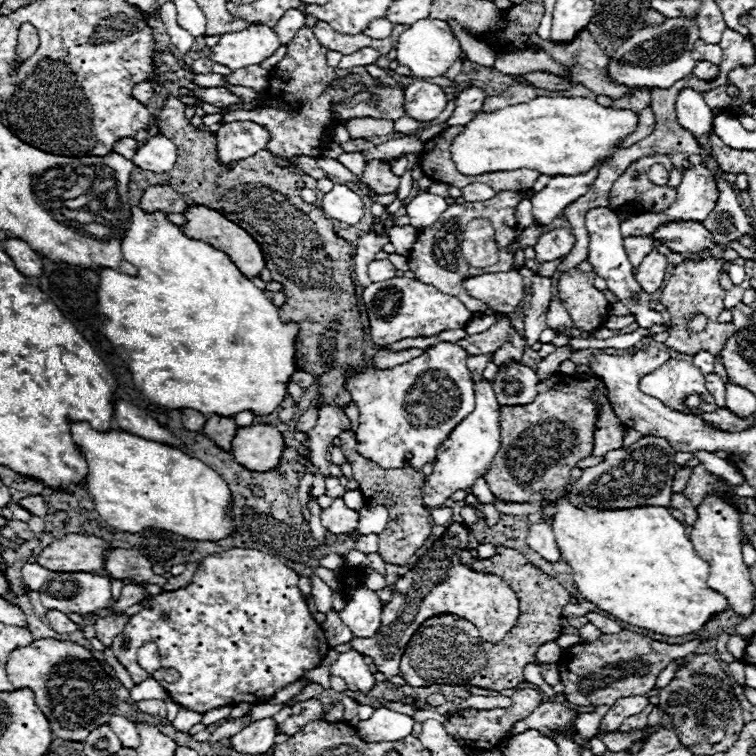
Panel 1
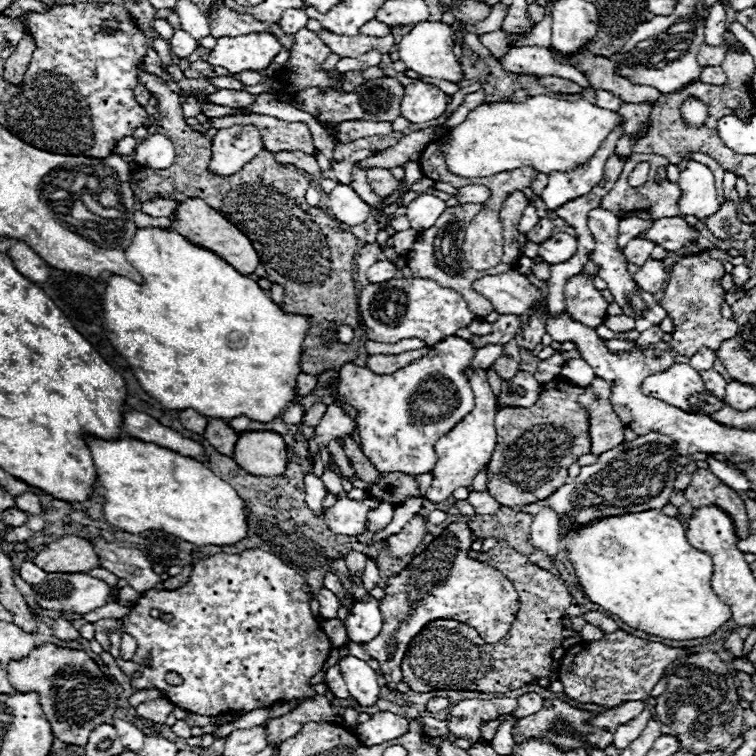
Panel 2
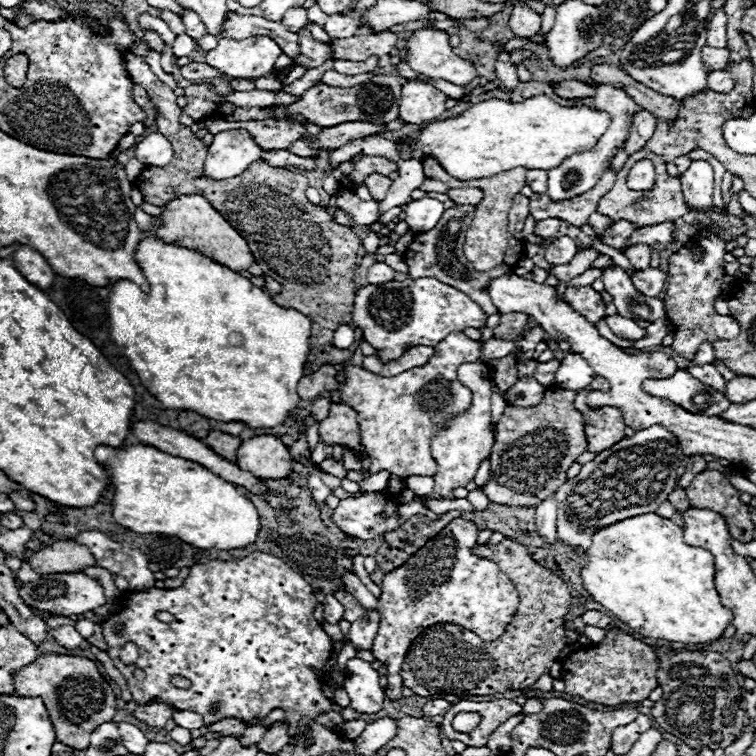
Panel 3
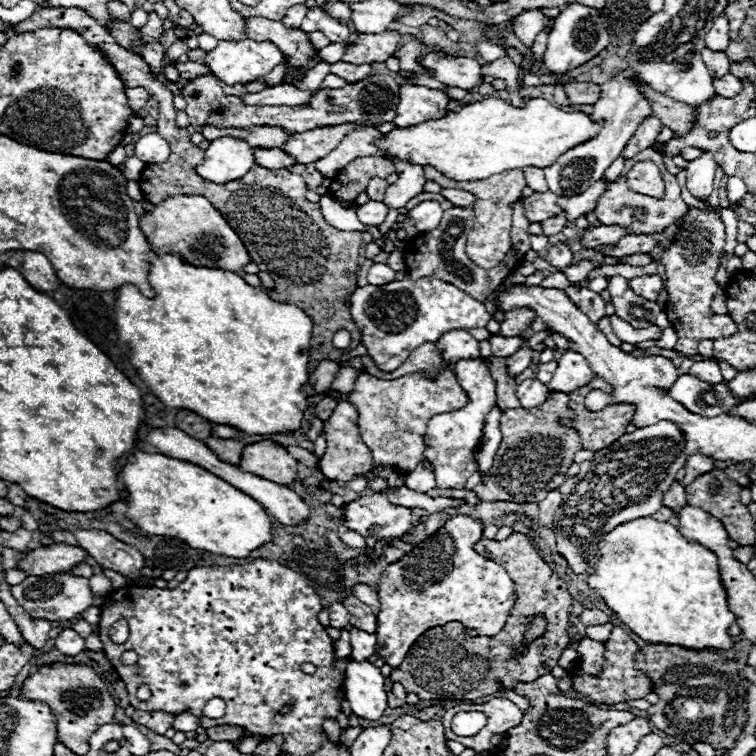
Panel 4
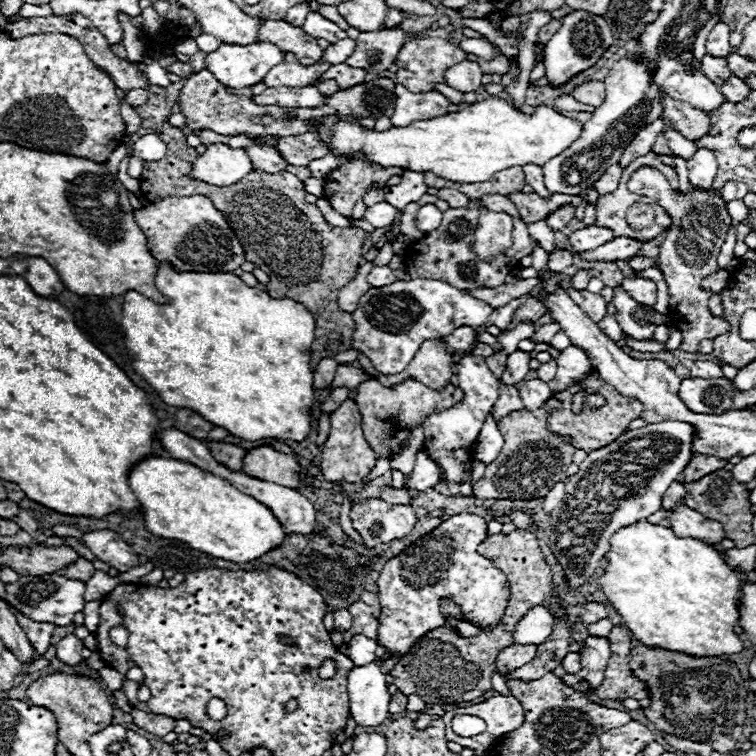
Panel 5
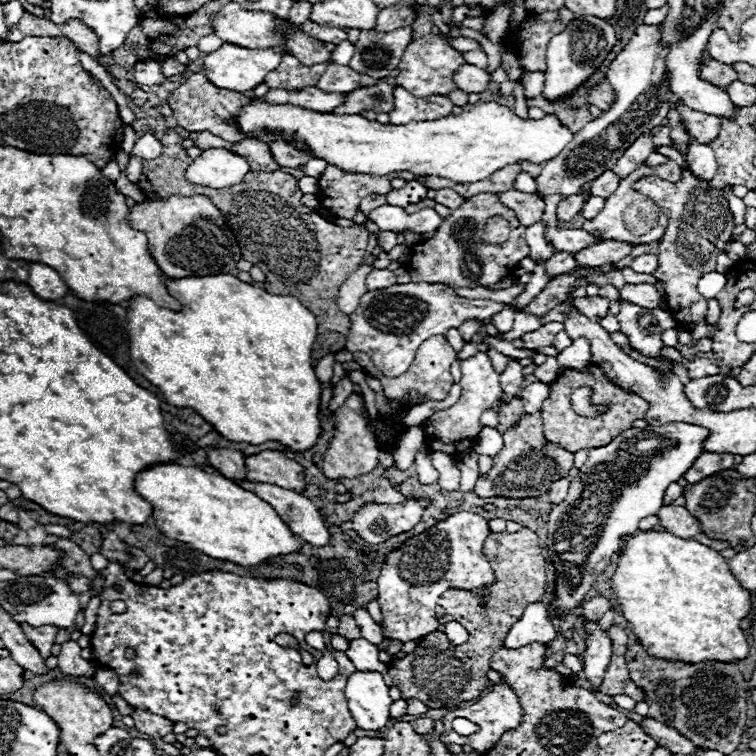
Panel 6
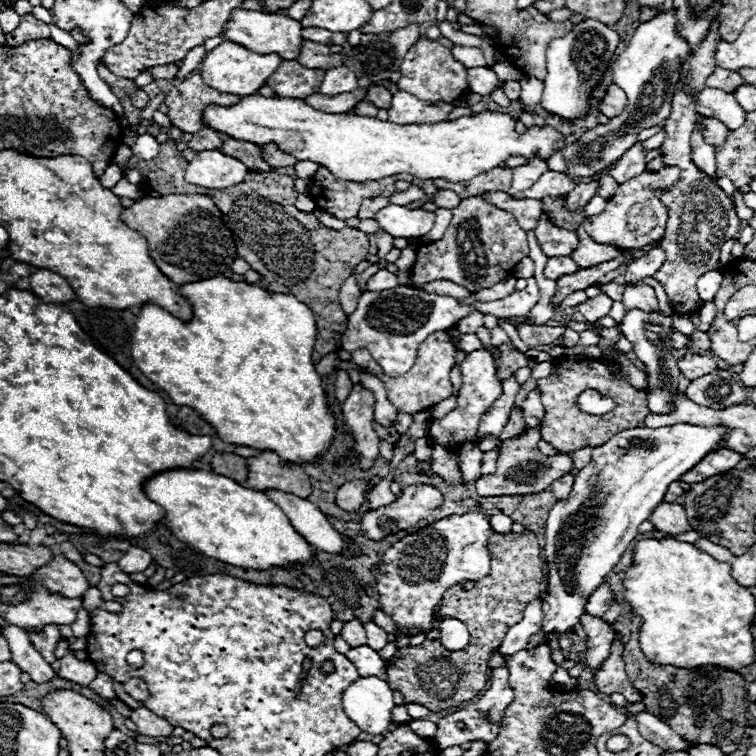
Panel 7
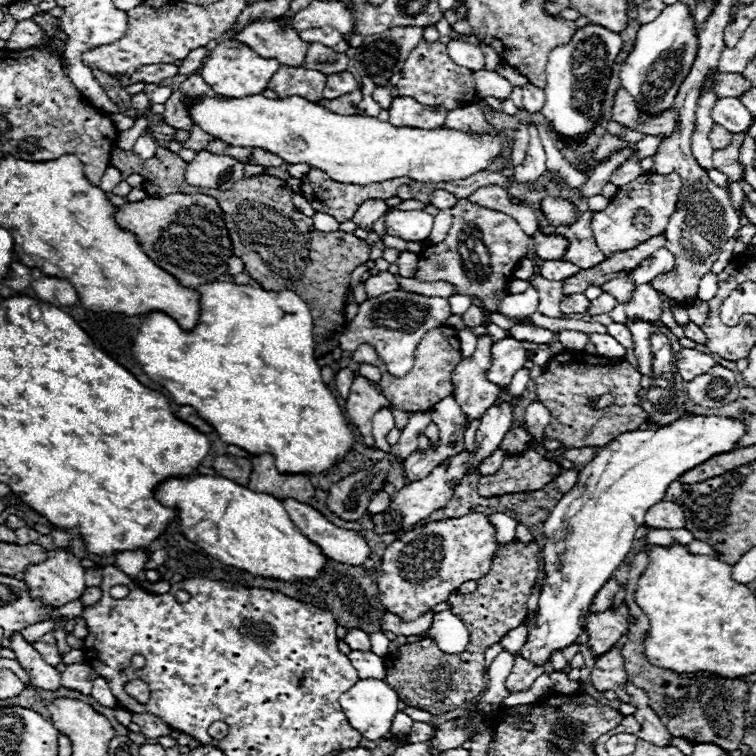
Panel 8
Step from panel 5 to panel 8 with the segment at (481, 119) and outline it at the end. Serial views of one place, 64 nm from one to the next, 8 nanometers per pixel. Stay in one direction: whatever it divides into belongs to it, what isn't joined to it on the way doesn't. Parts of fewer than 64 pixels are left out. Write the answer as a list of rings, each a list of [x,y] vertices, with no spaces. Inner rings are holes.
[[[250,94],[242,98],[198,98],[190,108],[188,114],[192,122],[210,134],[216,140],[222,140],[232,146],[250,146],[250,148],[266,148],[268,152],[280,156],[286,164],[308,164],[326,172],[332,180],[340,184],[372,184],[390,178],[410,176],[416,182],[450,182],[450,180],[464,180],[480,170],[484,170],[490,160],[494,160],[502,148],[506,146],[506,138],[498,134],[496,138],[490,136],[476,136],[464,134],[458,130],[420,130],[420,128],[396,128],[390,122],[382,122],[370,116],[340,116],[330,112],[328,108],[310,102],[302,96],[292,96],[284,100],[268,100],[262,94]]]

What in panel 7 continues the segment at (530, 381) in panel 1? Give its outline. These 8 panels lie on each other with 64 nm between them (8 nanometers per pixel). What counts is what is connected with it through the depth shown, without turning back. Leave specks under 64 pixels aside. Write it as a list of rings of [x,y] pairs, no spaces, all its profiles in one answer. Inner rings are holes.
[[[534,390],[522,404],[522,412],[524,412],[524,420],[530,428],[536,428],[542,424],[544,420],[544,406],[540,402],[540,392]]]

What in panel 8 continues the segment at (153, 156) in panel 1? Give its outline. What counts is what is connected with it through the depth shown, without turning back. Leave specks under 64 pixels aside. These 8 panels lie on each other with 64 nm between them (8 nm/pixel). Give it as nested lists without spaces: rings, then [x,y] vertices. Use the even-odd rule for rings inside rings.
[[[140,136],[140,138],[136,140],[132,152],[134,152],[138,158],[142,158],[142,160],[152,158],[154,152],[156,152],[156,142],[154,142],[154,138],[150,138],[150,136]]]

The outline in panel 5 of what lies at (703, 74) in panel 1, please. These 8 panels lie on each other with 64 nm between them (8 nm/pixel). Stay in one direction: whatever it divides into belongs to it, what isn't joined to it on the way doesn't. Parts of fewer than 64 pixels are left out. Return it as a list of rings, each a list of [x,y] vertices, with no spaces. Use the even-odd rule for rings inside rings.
[[[732,76],[728,82],[724,82],[720,86],[720,92],[724,92],[724,96],[726,96],[728,102],[742,102],[742,100],[746,100],[748,94],[750,94],[750,90],[752,88],[744,80],[740,80],[736,76]]]

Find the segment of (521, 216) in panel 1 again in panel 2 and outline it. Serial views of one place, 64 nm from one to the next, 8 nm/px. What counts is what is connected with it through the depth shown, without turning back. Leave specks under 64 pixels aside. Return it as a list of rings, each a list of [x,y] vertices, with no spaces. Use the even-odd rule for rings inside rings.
[[[528,206],[528,210],[524,210],[524,216],[522,216],[522,220],[520,220],[520,232],[522,232],[522,234],[530,232],[530,230],[536,226],[538,220],[540,220],[540,218],[536,216],[536,210],[532,210],[532,206]]]

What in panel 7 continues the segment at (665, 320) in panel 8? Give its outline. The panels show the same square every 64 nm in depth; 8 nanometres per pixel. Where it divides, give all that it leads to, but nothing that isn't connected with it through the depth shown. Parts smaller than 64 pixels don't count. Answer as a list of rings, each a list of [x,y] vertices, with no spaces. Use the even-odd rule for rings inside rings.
[[[653,277],[644,278],[637,282],[638,284],[648,284],[655,289],[656,296],[658,296],[658,302],[660,302],[660,312],[666,314],[666,316],[672,316],[674,314],[674,308],[666,296],[666,292],[662,290],[662,286]]]

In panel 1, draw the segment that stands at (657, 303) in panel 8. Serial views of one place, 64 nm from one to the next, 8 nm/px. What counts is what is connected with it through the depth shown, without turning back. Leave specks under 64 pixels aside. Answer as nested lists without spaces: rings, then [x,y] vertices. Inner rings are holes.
[[[652,250],[636,268],[634,278],[644,288],[644,292],[656,292],[662,288],[664,274],[666,274],[666,256]]]

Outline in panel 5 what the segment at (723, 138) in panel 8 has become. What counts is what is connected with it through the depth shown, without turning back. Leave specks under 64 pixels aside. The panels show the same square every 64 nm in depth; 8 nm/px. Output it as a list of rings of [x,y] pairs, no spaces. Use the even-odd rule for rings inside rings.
[[[662,98],[664,104],[664,116],[662,120],[670,122],[672,128],[676,128],[684,138],[688,140],[700,140],[708,136],[712,122],[710,116],[698,108],[692,108],[686,102],[674,100],[674,98]]]

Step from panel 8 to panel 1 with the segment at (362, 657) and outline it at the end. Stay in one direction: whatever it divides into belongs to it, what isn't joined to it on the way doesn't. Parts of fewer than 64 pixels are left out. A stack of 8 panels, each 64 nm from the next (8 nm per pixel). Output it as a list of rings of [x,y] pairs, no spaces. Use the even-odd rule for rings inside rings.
[[[346,570],[344,584],[348,600],[344,610],[340,612],[340,618],[350,628],[354,638],[376,636],[380,630],[382,600],[376,596],[376,592],[368,590],[362,584],[358,570]]]

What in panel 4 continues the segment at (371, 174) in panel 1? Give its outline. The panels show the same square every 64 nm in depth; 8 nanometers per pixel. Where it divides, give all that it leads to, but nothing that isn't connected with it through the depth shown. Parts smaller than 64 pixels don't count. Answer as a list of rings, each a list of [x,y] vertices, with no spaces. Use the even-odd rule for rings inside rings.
[[[370,180],[368,182],[368,188],[366,188],[366,194],[370,200],[378,200],[382,202],[384,200],[384,190],[388,188],[386,180]]]

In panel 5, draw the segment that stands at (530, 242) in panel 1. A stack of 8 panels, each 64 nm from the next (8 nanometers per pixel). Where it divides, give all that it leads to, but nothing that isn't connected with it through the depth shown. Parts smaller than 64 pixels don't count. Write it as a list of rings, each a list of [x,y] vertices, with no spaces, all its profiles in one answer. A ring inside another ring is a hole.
[[[570,204],[560,206],[558,210],[552,212],[552,216],[546,218],[546,220],[548,220],[548,226],[550,226],[554,232],[558,232],[560,228],[564,228],[564,226],[574,218],[574,212],[576,212],[576,210],[574,210]]]

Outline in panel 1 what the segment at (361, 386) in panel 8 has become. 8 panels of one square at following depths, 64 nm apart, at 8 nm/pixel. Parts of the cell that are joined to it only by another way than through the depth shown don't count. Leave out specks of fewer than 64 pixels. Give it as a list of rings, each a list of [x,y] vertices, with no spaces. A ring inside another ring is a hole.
[[[320,406],[318,422],[308,432],[308,442],[304,446],[304,456],[310,458],[310,462],[314,464],[314,468],[322,476],[330,474],[328,472],[328,462],[326,462],[328,444],[334,442],[334,438],[338,438],[338,434],[342,434],[348,428],[350,428],[350,420],[348,420],[348,416],[344,414],[342,408],[338,408],[338,406]]]

